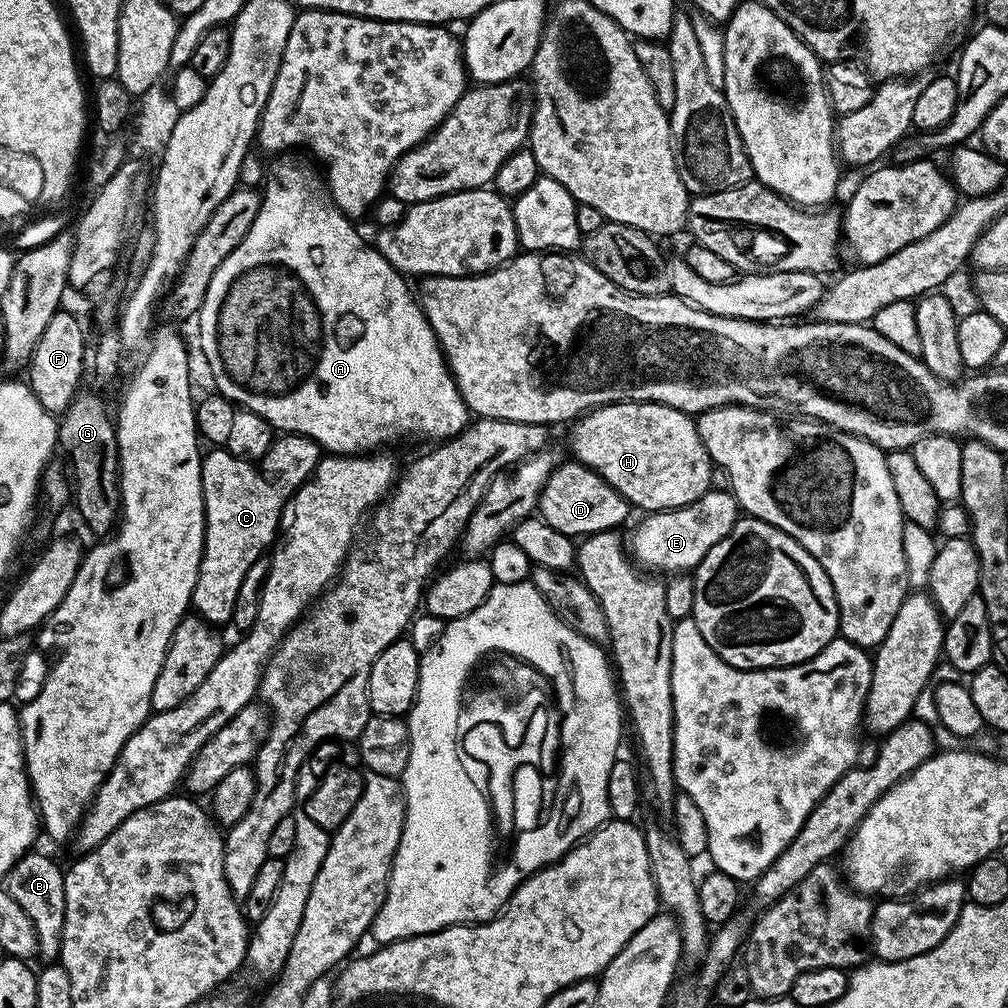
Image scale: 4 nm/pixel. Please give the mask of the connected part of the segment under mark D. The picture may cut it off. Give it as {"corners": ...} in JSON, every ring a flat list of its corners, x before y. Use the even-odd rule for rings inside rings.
{"corners":[[574,458,557,463,555,470,546,478,546,486,542,486,538,514,554,530,562,530,562,534,573,538,593,536,599,532,610,532,619,529,620,523,630,513,628,501,606,482,606,478,599,476,586,465,578,463]]}

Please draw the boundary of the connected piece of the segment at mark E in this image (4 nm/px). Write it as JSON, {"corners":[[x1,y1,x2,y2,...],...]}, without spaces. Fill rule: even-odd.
{"corners":[[710,490,685,508,670,508,667,512,645,515,645,520,632,532,632,544,630,540,630,552,635,563,640,566,645,564,648,567,645,569,657,573,664,572,660,574,684,574,695,569,710,546,730,534,738,519,738,505,731,491,716,491]]}

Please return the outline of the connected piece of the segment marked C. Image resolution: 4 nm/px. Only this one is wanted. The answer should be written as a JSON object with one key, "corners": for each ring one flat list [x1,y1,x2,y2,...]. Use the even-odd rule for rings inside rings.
{"corners":[[284,434,255,462,225,452,223,448,213,447,211,451,200,462,204,491,204,553,192,591,191,607,200,619,221,626,231,621,246,570,261,563,263,556,260,555,273,547,282,528,284,510,322,459,322,449,307,436]]}

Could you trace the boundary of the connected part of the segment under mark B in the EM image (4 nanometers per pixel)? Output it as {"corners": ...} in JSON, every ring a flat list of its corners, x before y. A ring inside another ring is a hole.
{"corners":[[30,850,8,872,6,890,26,910,30,922,34,922,34,930,38,934,38,956,44,962,56,962,60,958,62,946,62,926,66,914,66,898,64,897,65,869,59,868,44,852]]}

